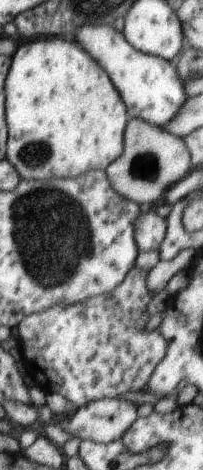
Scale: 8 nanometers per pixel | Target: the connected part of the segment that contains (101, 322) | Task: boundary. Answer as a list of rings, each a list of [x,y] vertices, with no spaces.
[[[136,266],[123,283],[109,294],[89,299],[79,307],[61,307],[60,304],[25,319],[18,327],[19,347],[22,361],[35,384],[45,393],[60,394],[77,408],[96,400],[121,398],[127,391],[144,392],[155,369],[166,359],[169,351],[169,341],[158,329],[143,331],[143,325],[150,317],[145,313],[145,306],[154,296],[145,283],[148,276],[148,271]]]

